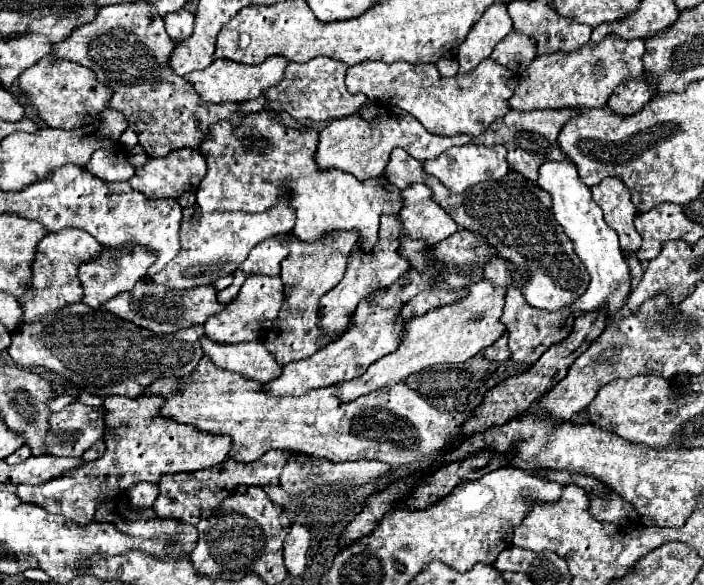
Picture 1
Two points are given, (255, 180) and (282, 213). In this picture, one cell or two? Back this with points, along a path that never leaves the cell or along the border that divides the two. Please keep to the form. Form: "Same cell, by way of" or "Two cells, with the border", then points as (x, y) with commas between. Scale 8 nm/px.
Two cells, with the border (212, 213), (214, 211), (261, 213), (276, 206), (281, 196), (287, 195), (290, 196), (289, 204), (296, 214), (296, 222), (292, 232)

